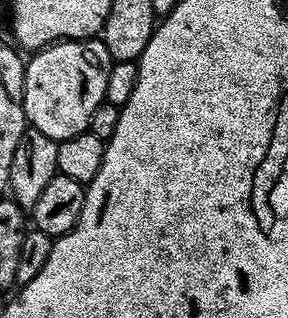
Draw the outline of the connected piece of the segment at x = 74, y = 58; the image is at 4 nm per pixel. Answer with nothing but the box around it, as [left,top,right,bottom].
[24,38,113,141]

